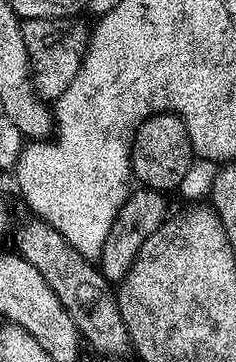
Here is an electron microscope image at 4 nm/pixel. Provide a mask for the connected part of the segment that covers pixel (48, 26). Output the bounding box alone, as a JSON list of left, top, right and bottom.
[21,18,89,102]

